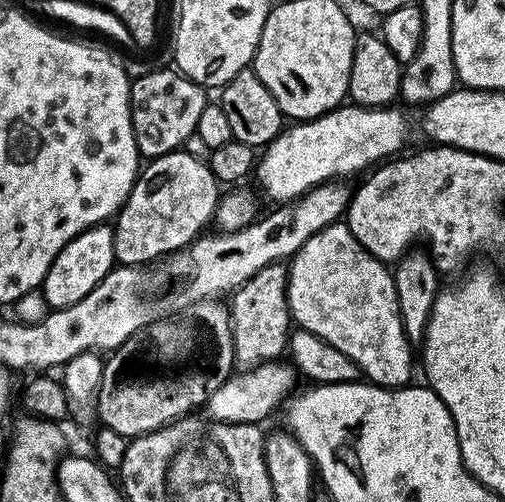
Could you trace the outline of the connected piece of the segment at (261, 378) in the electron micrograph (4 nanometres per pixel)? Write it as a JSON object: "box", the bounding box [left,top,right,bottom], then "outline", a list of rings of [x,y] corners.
{"box":[206,361,298,424],"outline":[[[267,361],[264,364],[245,368],[232,374],[222,386],[212,393],[206,404],[206,411],[213,422],[234,424],[236,422],[261,424],[265,418],[278,408],[292,394],[298,380],[297,370],[286,361]]]}

